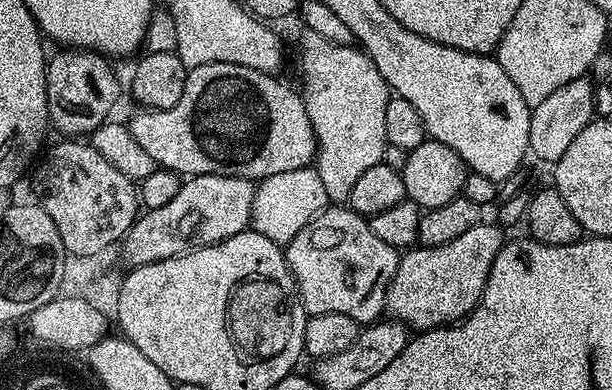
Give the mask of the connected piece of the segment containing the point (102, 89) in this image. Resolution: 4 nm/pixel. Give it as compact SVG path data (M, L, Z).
M60 49L57 55L47 60L44 76L46 77L46 93L48 94L48 117L53 128L57 127L64 137L88 137L101 125L109 122L112 110L120 99L120 83L112 72L107 58L94 51L79 49Z

